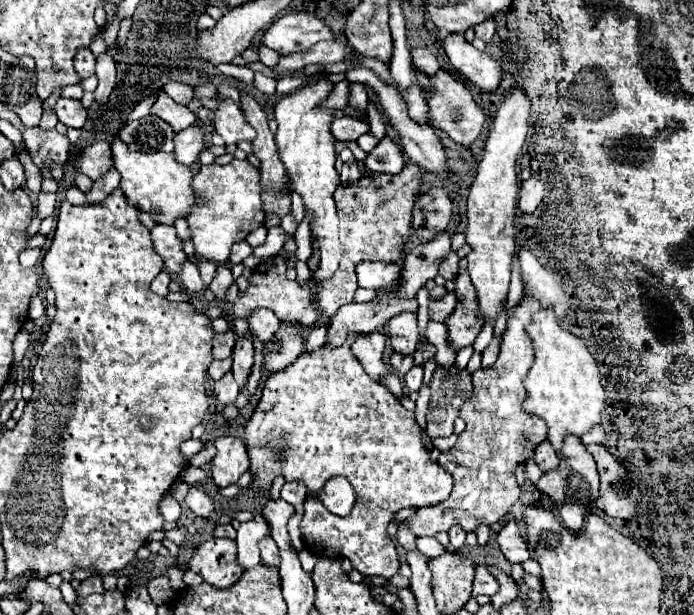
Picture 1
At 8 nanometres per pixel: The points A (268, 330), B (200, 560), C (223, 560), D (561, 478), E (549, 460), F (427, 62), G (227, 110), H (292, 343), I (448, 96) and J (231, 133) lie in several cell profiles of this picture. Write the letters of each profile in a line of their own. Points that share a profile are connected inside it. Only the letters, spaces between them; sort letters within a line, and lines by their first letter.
A
B C
D
E
F
G J
H
I

